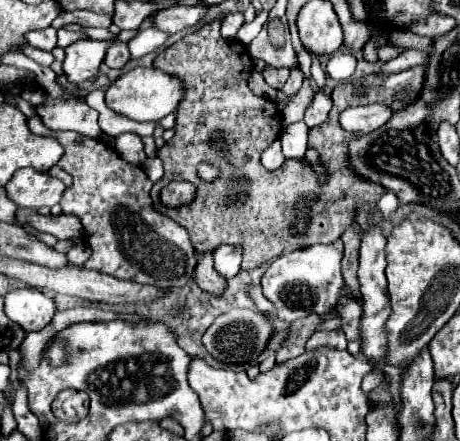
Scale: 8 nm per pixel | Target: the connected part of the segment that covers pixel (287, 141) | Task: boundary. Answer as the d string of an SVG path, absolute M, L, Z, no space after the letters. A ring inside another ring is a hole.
M299 121L287 127L287 131L281 135L281 145L283 145L283 155L287 159L305 159L305 149L307 149L307 131L309 127Z

